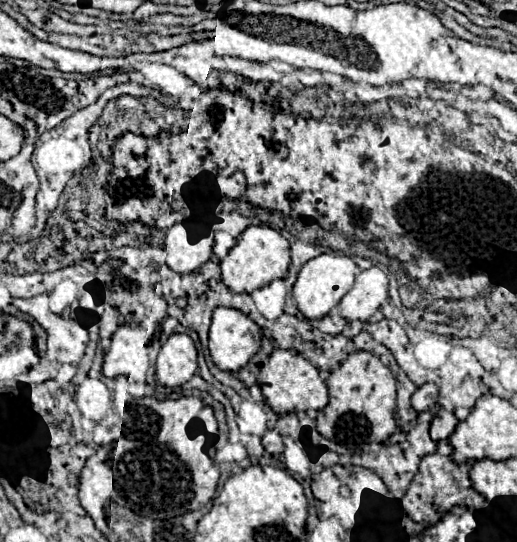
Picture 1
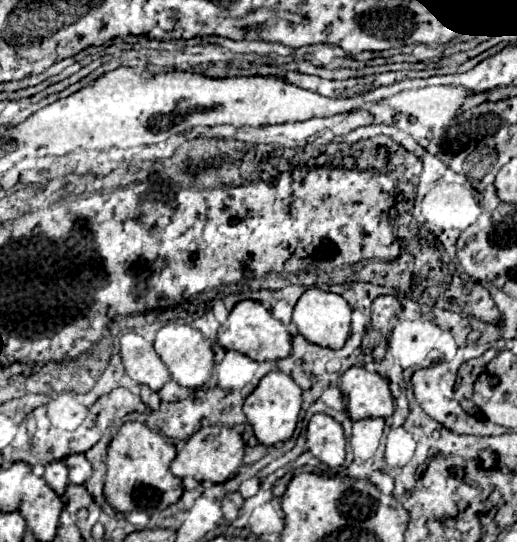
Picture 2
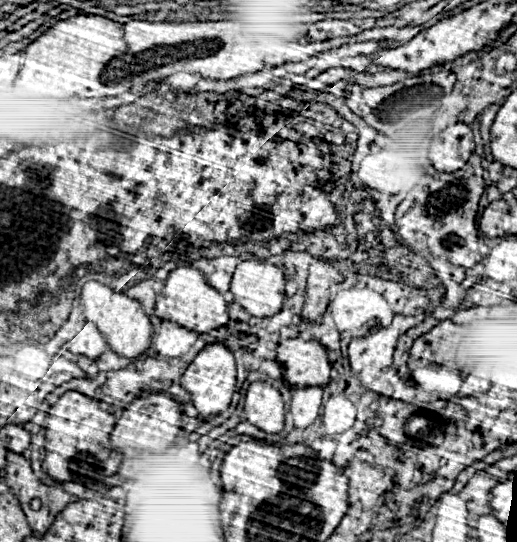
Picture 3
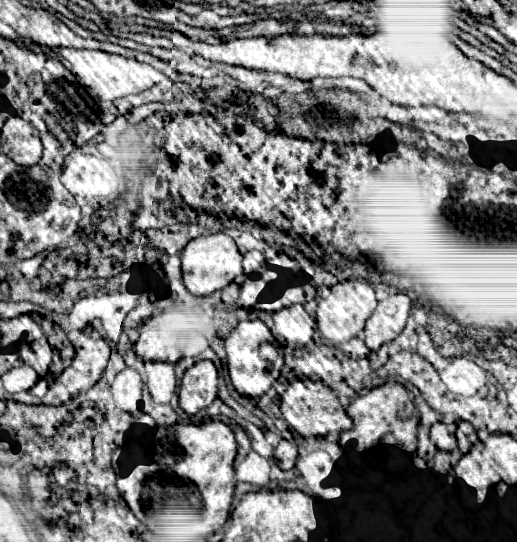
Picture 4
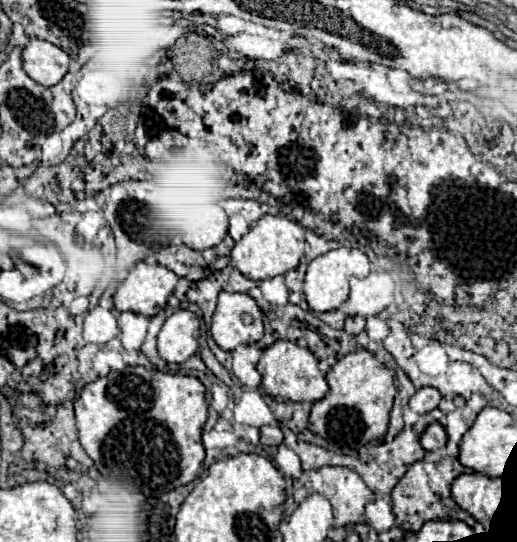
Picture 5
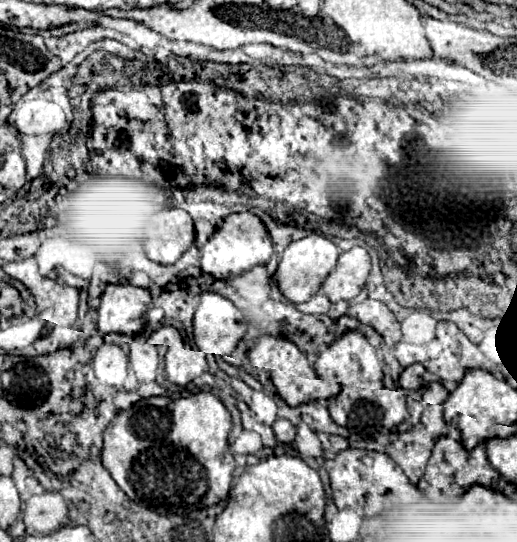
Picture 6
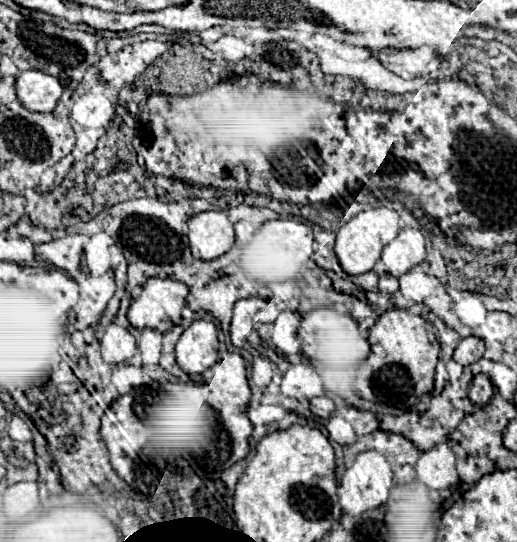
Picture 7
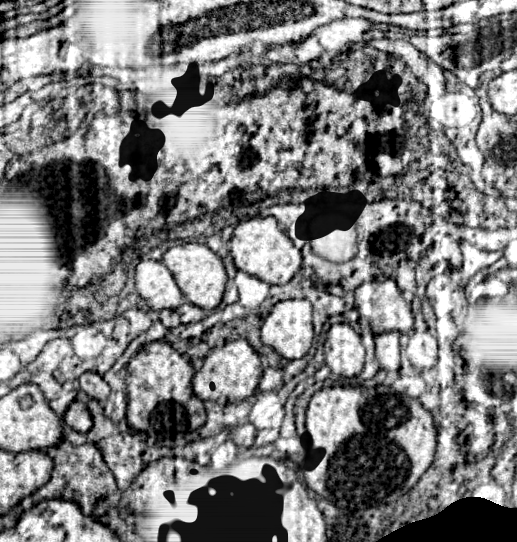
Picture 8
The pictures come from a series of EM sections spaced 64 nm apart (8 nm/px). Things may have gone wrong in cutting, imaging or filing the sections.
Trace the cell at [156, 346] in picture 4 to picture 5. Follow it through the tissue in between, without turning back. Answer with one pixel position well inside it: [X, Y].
[145, 290]

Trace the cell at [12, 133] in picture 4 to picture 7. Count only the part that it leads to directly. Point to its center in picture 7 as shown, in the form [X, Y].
[36, 90]

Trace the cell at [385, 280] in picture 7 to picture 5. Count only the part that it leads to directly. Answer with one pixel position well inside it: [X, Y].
[354, 325]

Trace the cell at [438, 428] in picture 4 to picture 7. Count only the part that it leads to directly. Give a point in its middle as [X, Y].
[470, 351]

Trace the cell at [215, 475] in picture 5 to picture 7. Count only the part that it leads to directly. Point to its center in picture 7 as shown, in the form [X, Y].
[288, 498]

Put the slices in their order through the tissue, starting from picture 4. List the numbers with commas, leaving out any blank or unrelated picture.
4, 2, 3, 6, 1, 8, 5, 7

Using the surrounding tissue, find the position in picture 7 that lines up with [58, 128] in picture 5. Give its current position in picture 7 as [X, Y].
[54, 157]

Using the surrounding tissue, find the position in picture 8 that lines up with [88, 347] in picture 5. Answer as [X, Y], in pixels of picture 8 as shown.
[433, 367]

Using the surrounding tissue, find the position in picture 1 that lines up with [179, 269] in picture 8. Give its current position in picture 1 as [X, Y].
[342, 277]

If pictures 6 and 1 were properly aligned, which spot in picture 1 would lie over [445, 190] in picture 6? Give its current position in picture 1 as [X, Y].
[466, 217]

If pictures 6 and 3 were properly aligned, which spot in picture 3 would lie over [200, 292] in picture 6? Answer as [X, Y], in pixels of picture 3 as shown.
[227, 344]

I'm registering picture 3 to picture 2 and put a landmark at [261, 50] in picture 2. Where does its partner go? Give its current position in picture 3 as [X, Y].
[221, 0]

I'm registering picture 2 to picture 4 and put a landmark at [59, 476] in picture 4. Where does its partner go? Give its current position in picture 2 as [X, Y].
[457, 510]

